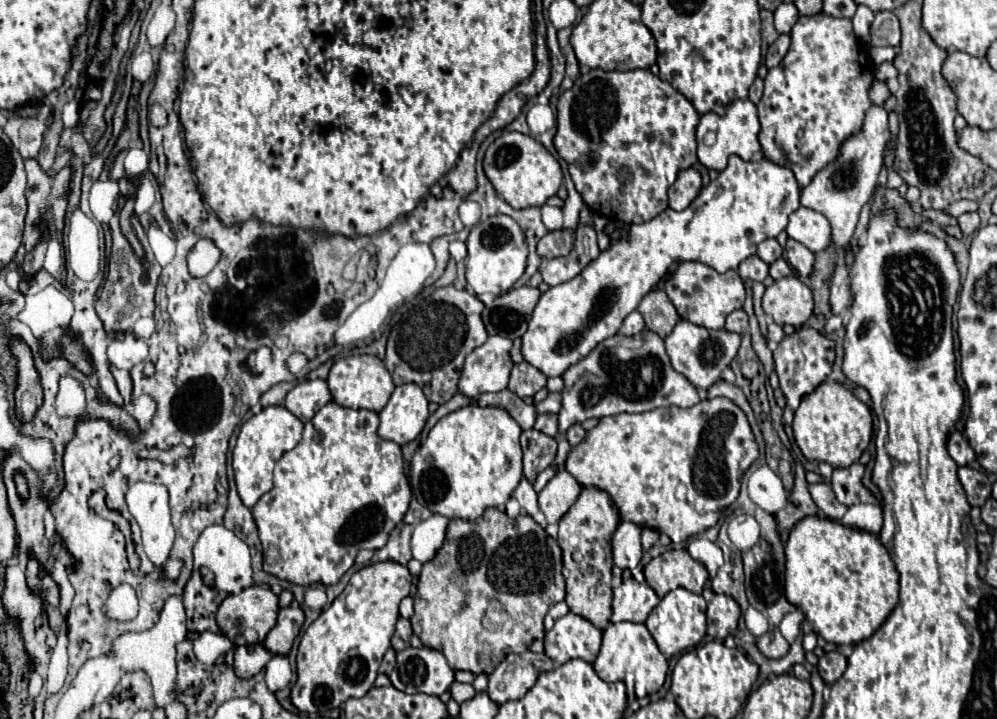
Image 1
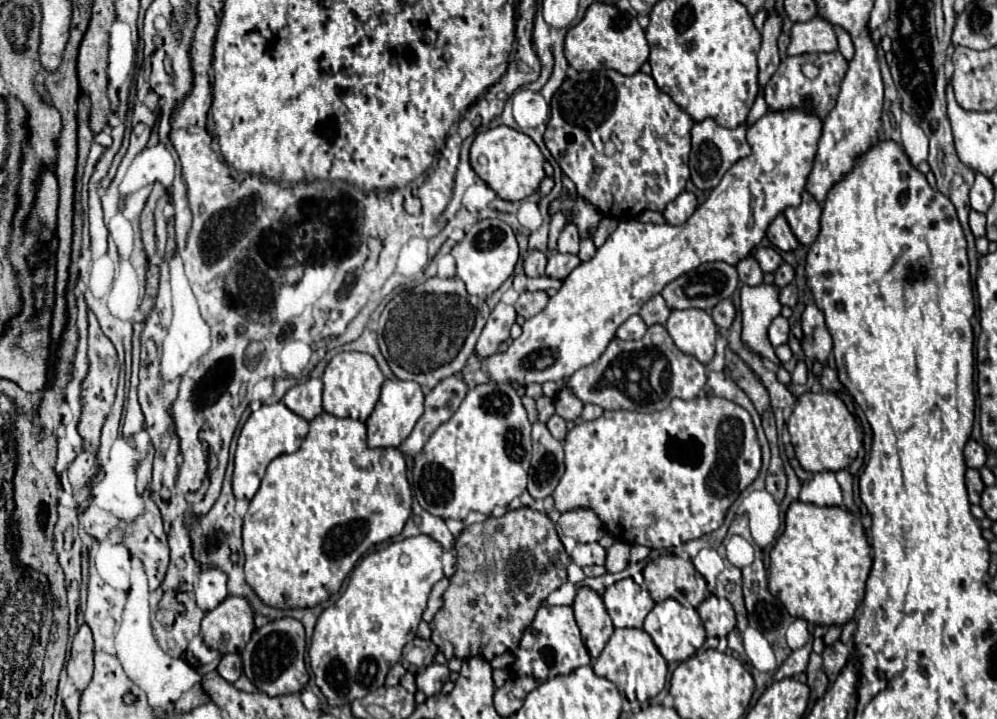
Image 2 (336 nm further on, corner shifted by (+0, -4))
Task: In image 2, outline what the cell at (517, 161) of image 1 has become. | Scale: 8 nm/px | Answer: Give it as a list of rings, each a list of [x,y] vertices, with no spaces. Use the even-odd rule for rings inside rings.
[[[497,126],[477,134],[477,138],[471,144],[469,158],[477,176],[485,180],[487,186],[493,188],[499,198],[509,202],[519,202],[529,198],[539,190],[539,184],[545,178],[545,170],[543,170],[545,158],[539,146],[527,134],[517,132],[509,126]]]

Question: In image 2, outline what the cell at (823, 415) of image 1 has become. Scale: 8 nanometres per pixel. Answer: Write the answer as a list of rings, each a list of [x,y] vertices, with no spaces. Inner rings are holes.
[[[805,392],[797,398],[789,420],[789,434],[795,446],[795,456],[799,464],[809,472],[823,470],[843,470],[849,468],[863,446],[863,428],[855,416],[847,410],[845,402],[833,392]]]

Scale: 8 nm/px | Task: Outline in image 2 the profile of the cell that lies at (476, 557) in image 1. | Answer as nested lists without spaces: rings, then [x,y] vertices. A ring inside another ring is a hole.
[[[533,508],[513,510],[503,514],[501,518],[491,516],[483,524],[467,526],[463,534],[455,538],[455,558],[455,574],[449,578],[449,588],[441,596],[443,604],[429,624],[433,632],[431,640],[437,644],[439,652],[443,652],[447,660],[451,660],[453,656],[469,658],[475,654],[491,660],[495,656],[501,656],[511,646],[517,646],[525,628],[533,622],[537,608],[553,590],[567,582],[569,558],[555,532],[555,524],[547,518],[545,512],[537,512]],[[491,618],[501,618],[501,622],[489,626]]]

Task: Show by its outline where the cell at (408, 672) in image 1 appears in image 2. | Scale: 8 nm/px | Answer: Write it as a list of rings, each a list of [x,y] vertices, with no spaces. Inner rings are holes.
[[[429,664],[429,668],[423,668],[421,672],[415,674],[415,682],[417,682],[417,690],[421,690],[425,696],[433,696],[437,694],[443,684],[449,680],[449,668],[441,666],[441,664]]]

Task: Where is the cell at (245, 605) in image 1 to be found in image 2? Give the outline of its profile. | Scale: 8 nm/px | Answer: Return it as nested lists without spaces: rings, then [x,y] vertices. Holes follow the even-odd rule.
[[[227,596],[215,610],[207,612],[201,622],[203,640],[219,652],[243,652],[255,630],[253,608],[243,596]]]

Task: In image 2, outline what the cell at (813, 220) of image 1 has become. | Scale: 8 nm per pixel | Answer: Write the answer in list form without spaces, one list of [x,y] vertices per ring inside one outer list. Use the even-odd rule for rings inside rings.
[[[803,192],[801,204],[797,208],[787,208],[783,214],[785,214],[795,238],[803,246],[809,246],[809,244],[813,244],[813,240],[817,240],[821,206],[815,202],[815,198],[809,192]]]

